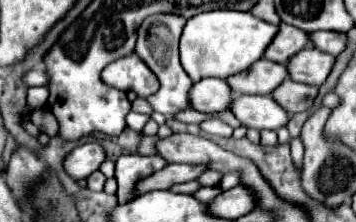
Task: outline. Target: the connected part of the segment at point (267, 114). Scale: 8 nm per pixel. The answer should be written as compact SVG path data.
M235 95L229 111L247 127L247 129L273 129L277 131L289 121L285 109L281 109L271 95Z

